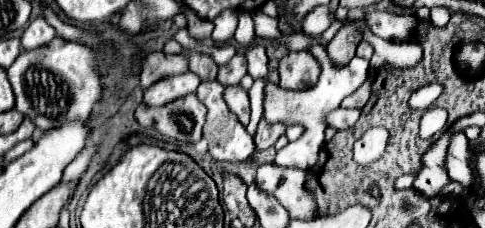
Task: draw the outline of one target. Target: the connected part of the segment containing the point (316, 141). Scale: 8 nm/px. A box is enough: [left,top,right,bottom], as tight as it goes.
[263,43,368,169]

